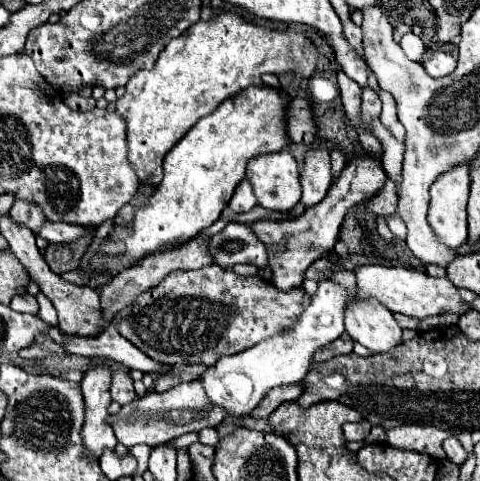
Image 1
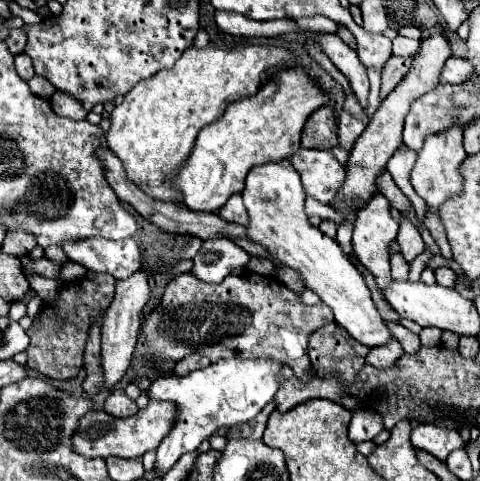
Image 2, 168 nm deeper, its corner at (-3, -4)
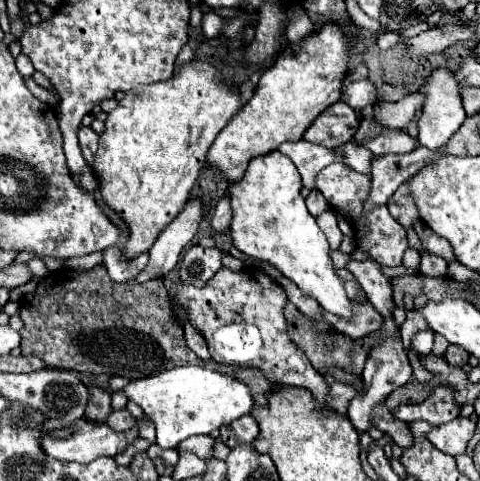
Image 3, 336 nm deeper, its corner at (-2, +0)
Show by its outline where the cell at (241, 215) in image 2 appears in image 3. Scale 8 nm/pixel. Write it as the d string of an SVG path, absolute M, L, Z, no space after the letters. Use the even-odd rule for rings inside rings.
M223 197L215 207L211 227L213 227L215 233L221 233L221 231L225 231L229 227L229 223L231 223L231 205L229 205L229 199Z

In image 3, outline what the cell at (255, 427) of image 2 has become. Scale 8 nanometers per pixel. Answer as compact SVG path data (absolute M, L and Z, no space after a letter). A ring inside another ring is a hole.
M243 415L243 419L237 419L235 423L229 423L227 427L221 427L221 441L233 449L237 445L253 443L259 435L257 421L251 415Z

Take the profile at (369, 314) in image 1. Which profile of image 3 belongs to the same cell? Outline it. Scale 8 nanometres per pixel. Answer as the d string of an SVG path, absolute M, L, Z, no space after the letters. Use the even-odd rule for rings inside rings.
M273 151L251 159L245 175L229 183L227 195L233 209L229 231L233 245L241 253L273 263L285 277L295 281L301 291L315 297L325 311L351 317L351 301L343 291L343 279L335 275L327 237L305 207L305 199L301 197L301 175L289 157Z

